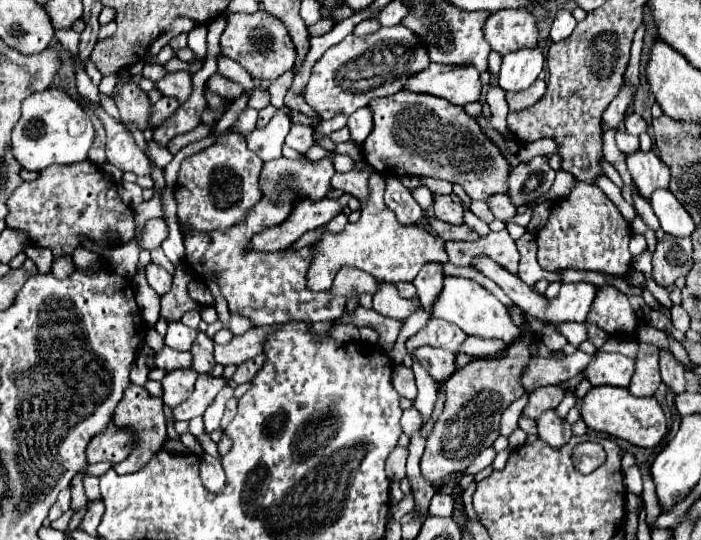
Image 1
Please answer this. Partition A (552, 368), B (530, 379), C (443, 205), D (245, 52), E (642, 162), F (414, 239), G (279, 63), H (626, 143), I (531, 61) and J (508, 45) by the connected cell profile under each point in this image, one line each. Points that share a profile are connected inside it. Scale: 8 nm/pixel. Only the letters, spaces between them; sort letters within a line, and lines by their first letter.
A B
C
D G
E
F
H
I
J

